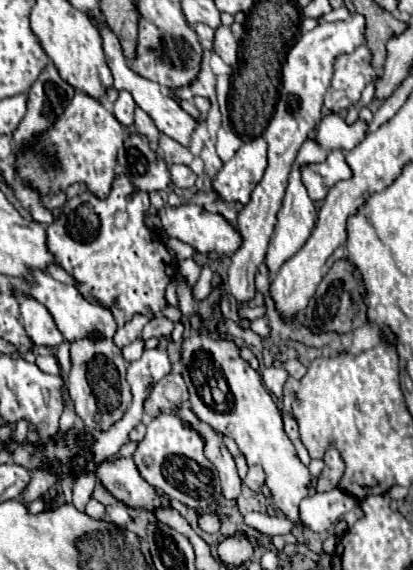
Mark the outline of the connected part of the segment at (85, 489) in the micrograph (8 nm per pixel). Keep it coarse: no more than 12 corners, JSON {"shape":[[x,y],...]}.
{"shape":[[80,477],[74,483],[72,505],[84,511],[96,479]]}

